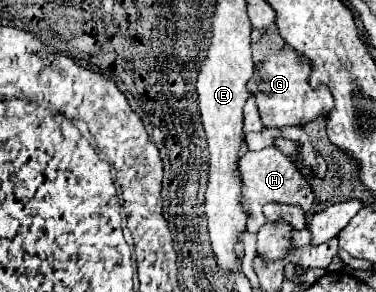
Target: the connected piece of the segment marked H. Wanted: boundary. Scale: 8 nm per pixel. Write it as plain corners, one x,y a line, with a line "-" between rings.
268,146
258,152
246,152
238,162
238,170
242,180
242,206
248,214
248,224
246,224
248,232
258,232
258,228
266,224
262,208
268,202
280,202
280,204
306,202
303,206
307,205
307,211
312,211
314,197
310,182
298,168
294,168
292,160
286,158
278,148

